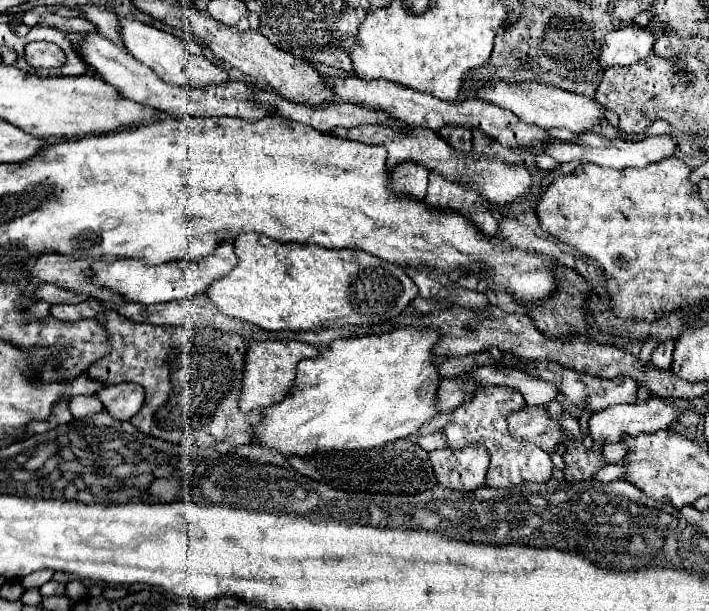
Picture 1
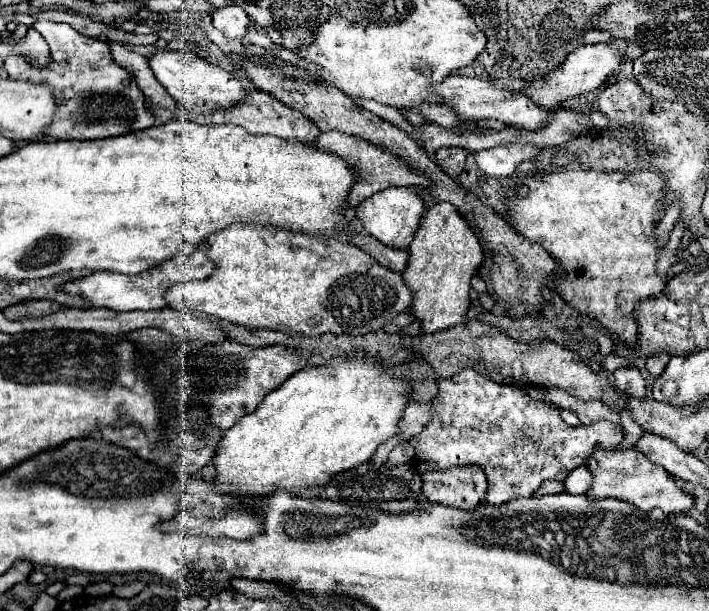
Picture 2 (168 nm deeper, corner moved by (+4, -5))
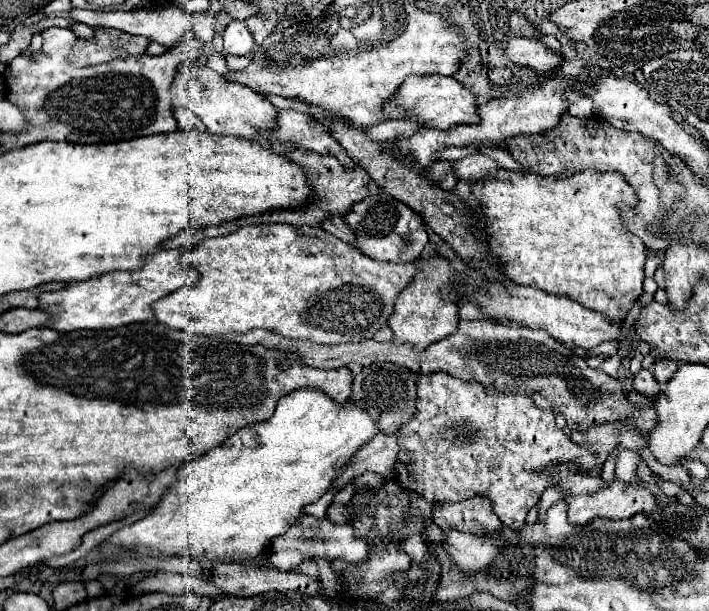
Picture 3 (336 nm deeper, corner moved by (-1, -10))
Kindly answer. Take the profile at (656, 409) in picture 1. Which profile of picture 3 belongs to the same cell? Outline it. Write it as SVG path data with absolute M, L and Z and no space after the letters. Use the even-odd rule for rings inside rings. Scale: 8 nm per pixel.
M445 373L417 375L415 413L397 431L399 453L395 459L395 473L403 487L431 501L457 503L473 495L487 495L493 511L509 529L521 529L525 515L537 505L541 493L553 483L543 467L569 463L571 455L589 455L585 447L575 445L561 429L555 427L553 413L539 409L531 397L517 393L497 393L479 387L479 383L465 383Z

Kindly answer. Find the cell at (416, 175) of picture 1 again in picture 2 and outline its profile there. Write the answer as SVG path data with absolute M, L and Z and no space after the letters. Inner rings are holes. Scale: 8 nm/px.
M386 188L382 192L376 192L370 198L366 198L356 208L356 218L362 222L362 226L368 230L368 234L378 238L382 244L394 246L394 248L408 248L424 210L426 210L426 206L420 200L418 190L414 190L414 188Z

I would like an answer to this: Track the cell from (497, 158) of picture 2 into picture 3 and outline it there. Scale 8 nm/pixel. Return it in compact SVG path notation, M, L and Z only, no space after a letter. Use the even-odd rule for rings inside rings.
M483 153L453 161L451 165L451 171L457 175L457 179L465 179L465 181L477 181L477 179L483 179L483 175L489 177L497 173L497 169L499 165Z

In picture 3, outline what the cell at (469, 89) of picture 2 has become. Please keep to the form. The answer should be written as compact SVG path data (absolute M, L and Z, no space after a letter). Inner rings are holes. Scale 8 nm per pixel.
M409 75L397 93L385 103L385 111L401 109L407 119L415 119L427 129L447 131L455 125L473 125L477 123L477 105L471 91L461 87L453 77L441 75Z

